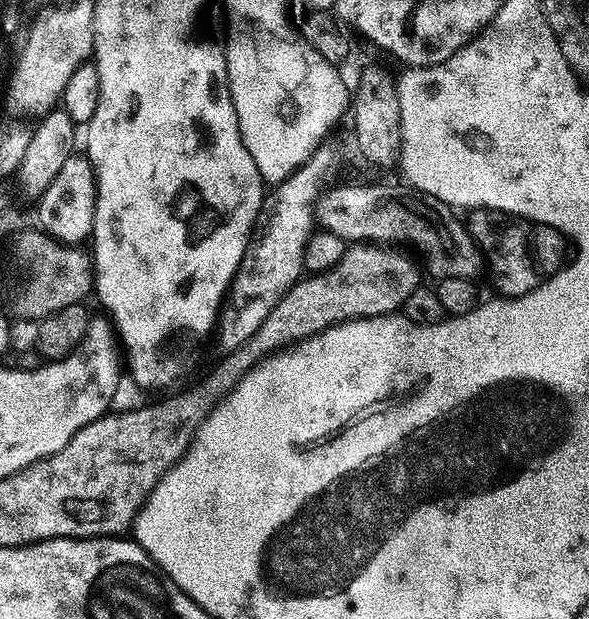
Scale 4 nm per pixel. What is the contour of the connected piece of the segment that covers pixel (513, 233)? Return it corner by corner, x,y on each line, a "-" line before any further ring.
476,207
468,215
471,216
466,216
466,229
482,251
486,270
491,270
491,279
500,296
530,295
564,266
564,236
549,225
518,217
509,218
504,211
492,211
485,207

